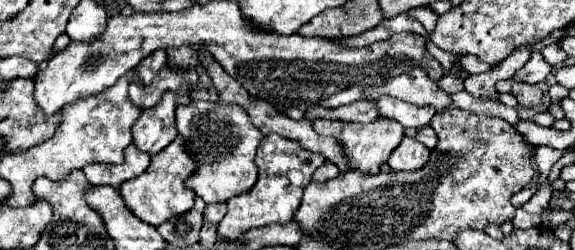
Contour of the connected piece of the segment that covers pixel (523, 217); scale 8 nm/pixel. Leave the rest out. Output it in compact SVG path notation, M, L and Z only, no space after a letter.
M518 208L512 224L514 224L514 228L522 228L522 230L526 230L526 228L536 228L536 226L542 224L542 214L528 214L528 212L524 212L522 208Z

